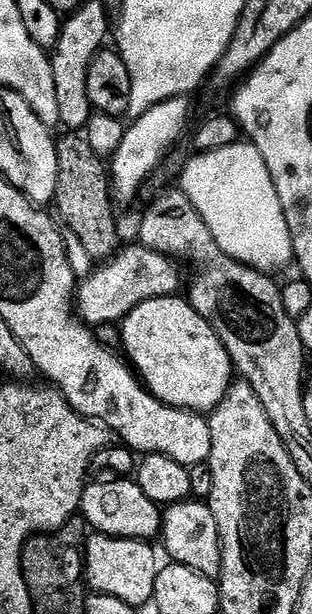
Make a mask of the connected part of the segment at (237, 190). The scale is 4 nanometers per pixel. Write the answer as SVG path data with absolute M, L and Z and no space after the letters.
M251 144L218 148L205 154L193 153L180 174L179 189L198 208L198 216L206 220L206 228L214 236L218 248L235 262L243 262L255 270L273 272L292 266L292 237L274 188L270 168L262 160L262 152Z

